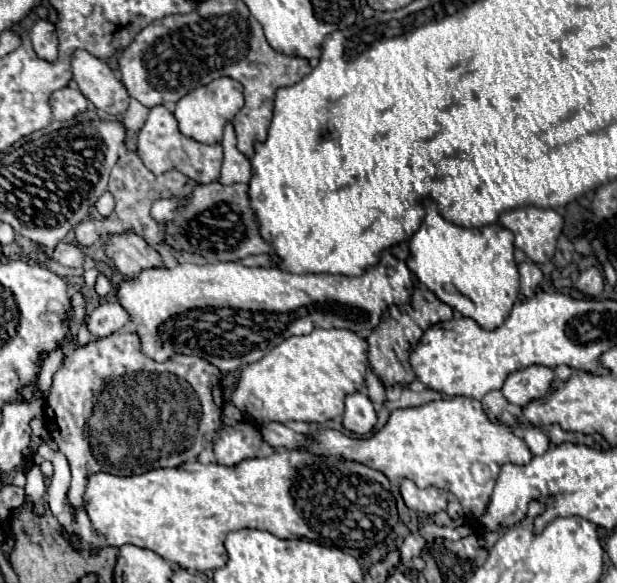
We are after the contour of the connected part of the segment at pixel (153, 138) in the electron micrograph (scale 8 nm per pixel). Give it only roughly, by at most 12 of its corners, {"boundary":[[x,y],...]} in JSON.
{"boundary":[[165,105],[149,109],[135,151],[151,173],[217,181],[223,147],[179,133]]}

